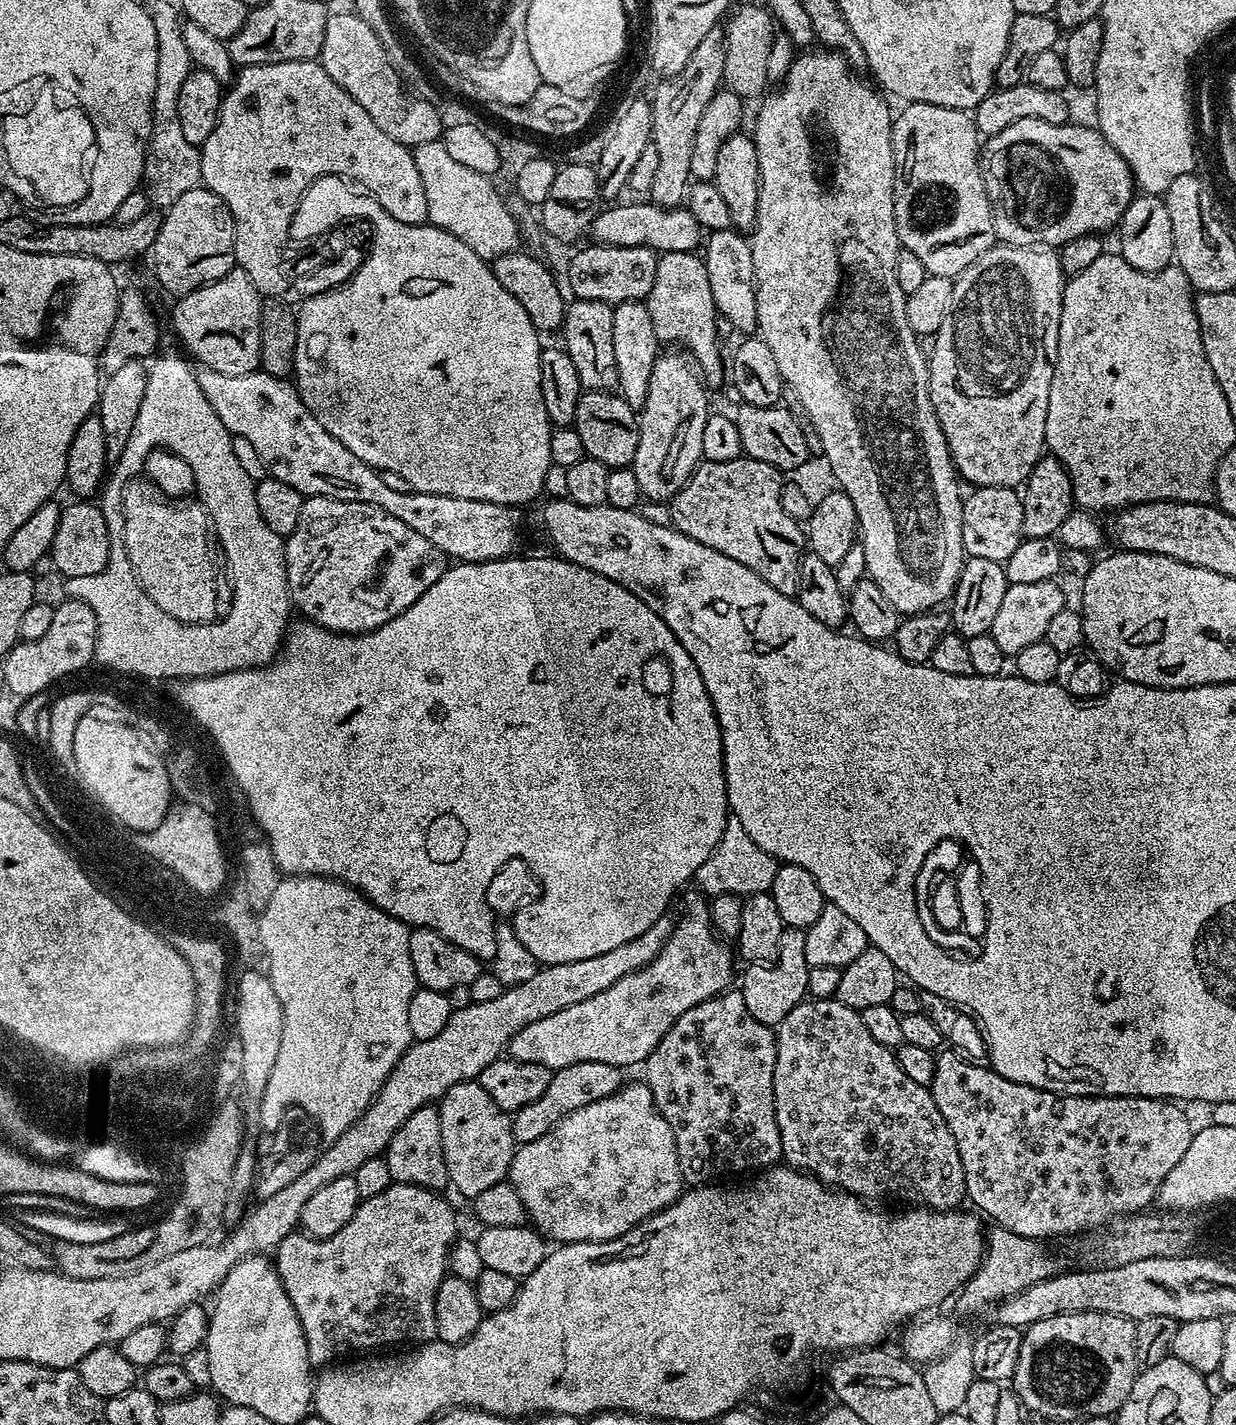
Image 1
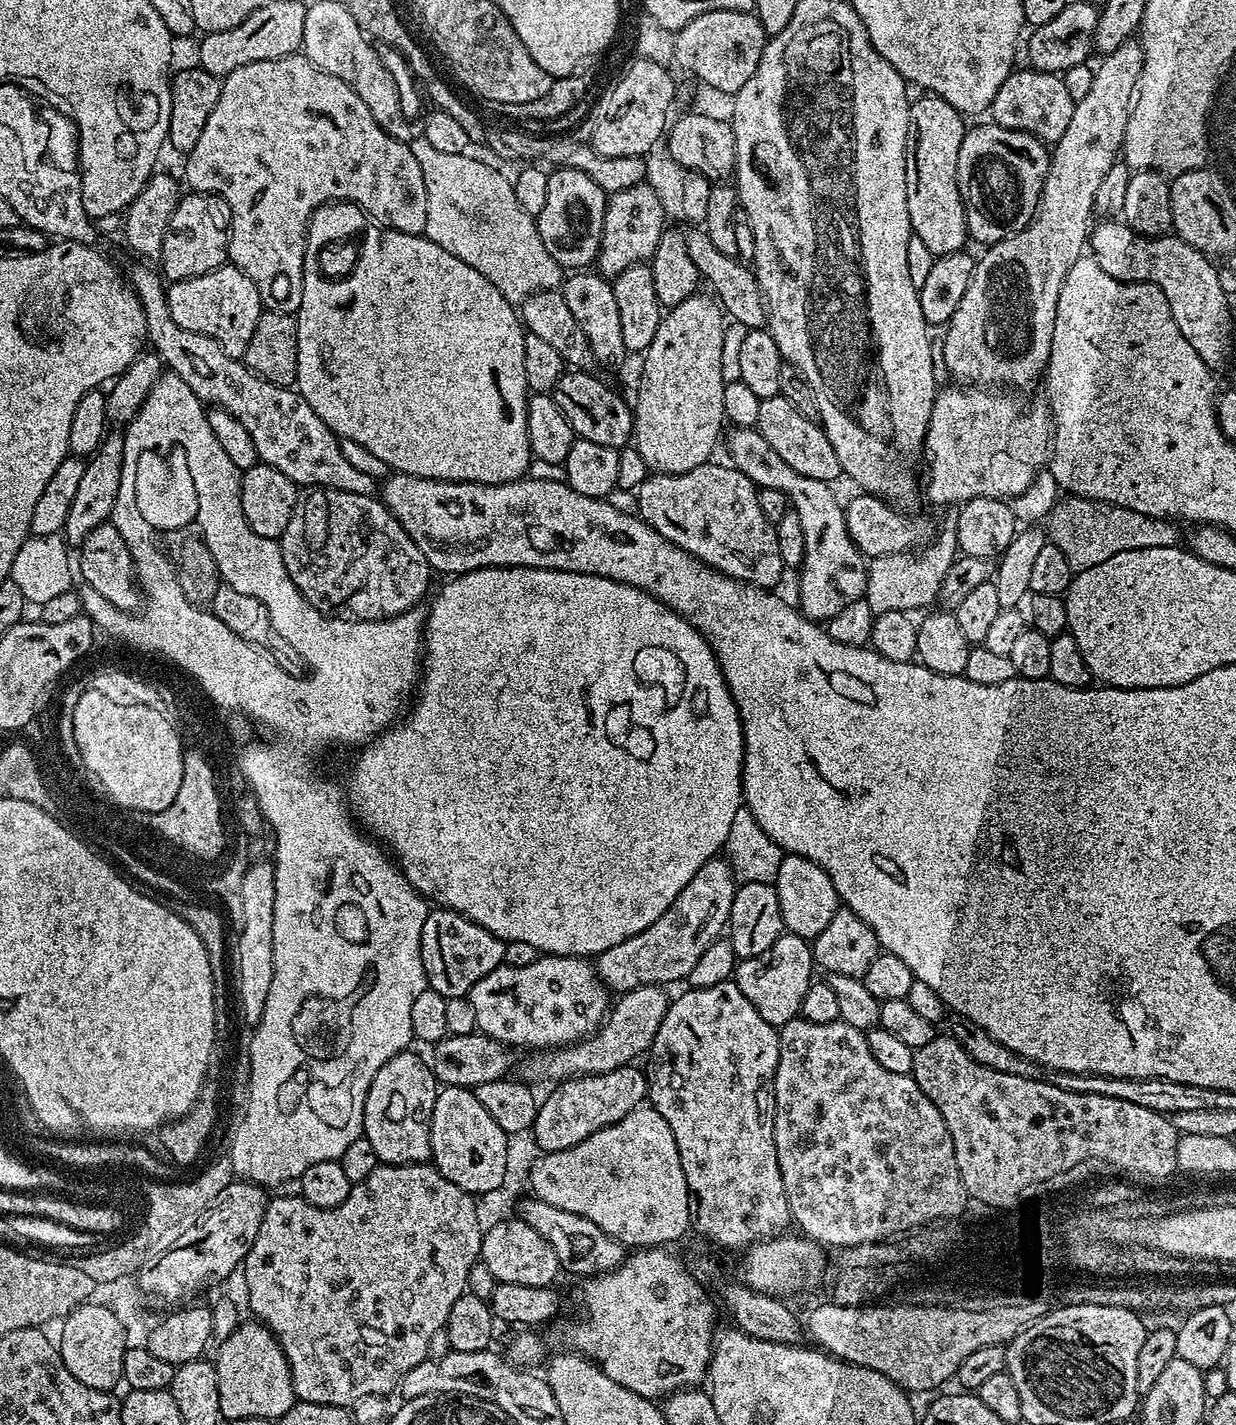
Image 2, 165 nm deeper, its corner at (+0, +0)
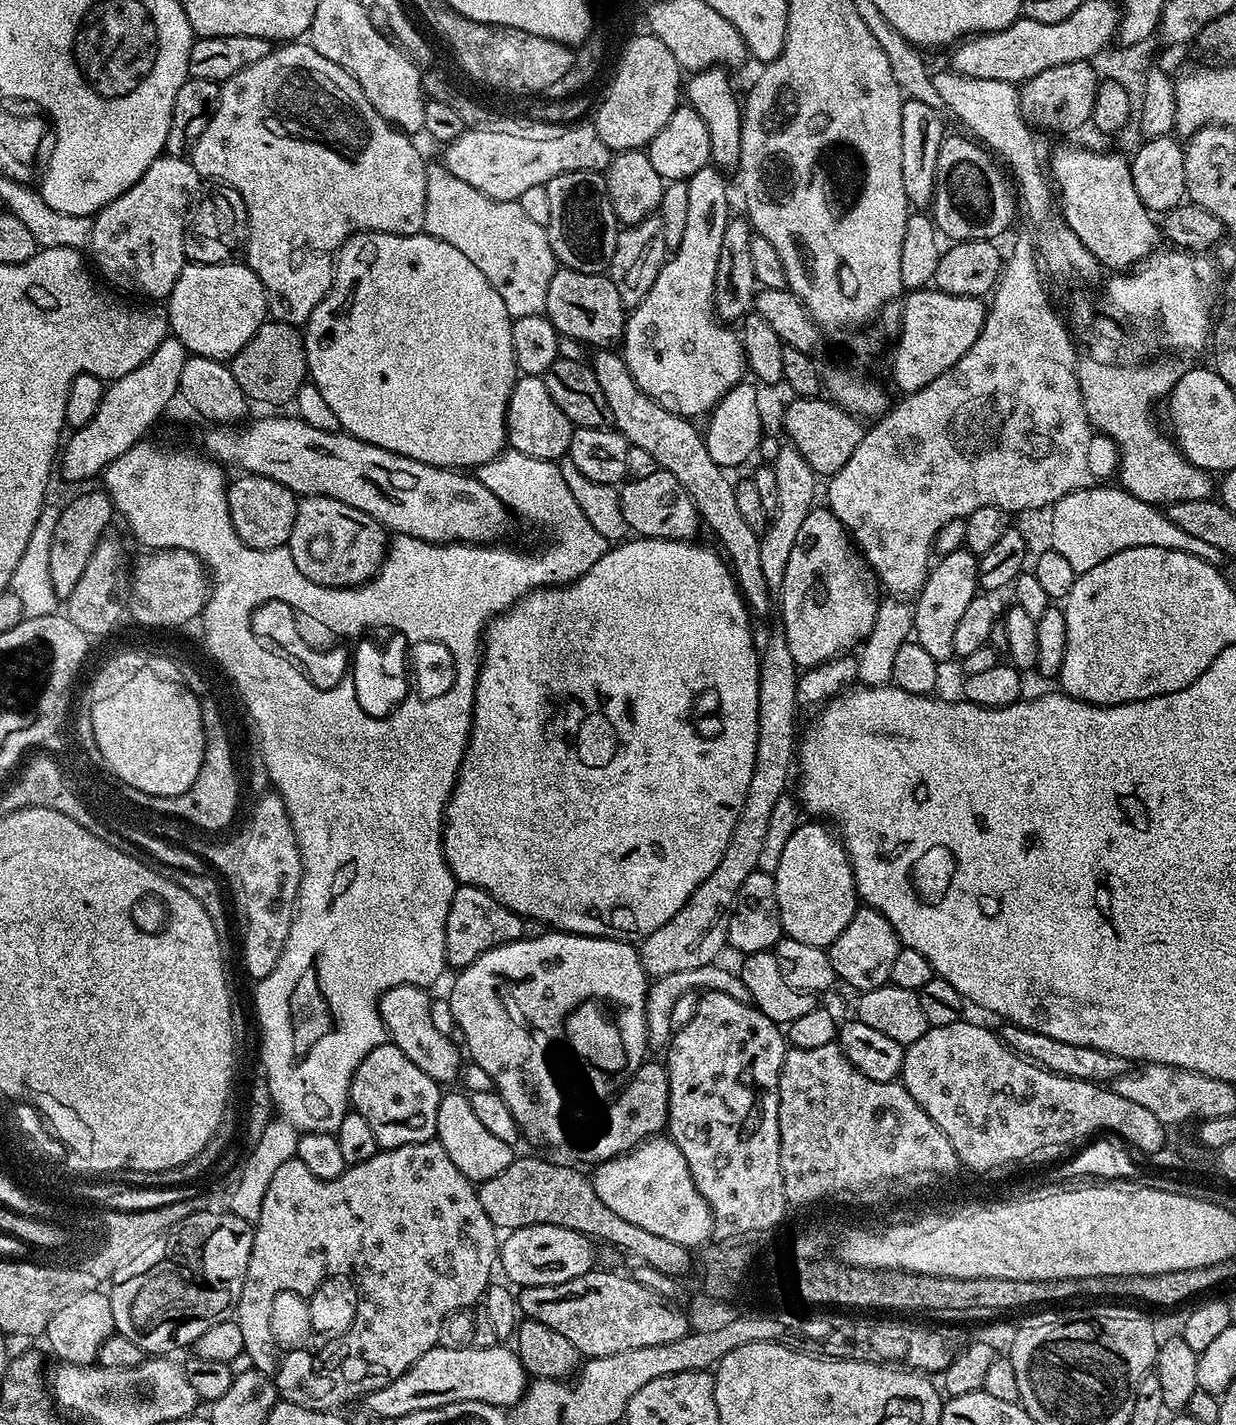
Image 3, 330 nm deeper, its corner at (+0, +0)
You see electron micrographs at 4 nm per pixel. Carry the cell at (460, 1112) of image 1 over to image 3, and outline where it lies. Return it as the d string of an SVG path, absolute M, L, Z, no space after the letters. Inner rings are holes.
M445 1091L438 1102L438 1122L436 1123L435 1139L440 1141L442 1150L450 1157L450 1162L462 1170L467 1180L483 1182L494 1178L494 1174L502 1174L506 1166L510 1166L514 1159L513 1145L501 1142L495 1134L490 1134L486 1126L482 1126L470 1106L468 1096L463 1091Z

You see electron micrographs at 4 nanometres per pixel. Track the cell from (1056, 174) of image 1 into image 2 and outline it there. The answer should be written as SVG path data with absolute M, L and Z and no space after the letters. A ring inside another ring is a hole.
M991 122L969 127L958 150L956 175L969 237L980 246L991 246L1013 232L1022 231L1040 205L1049 163L1049 149L1037 136Z

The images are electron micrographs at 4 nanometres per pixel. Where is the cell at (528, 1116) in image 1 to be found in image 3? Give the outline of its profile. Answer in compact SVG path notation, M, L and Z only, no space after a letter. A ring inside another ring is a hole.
M645 1062L625 1083L624 1087L612 1097L607 1105L608 1113L600 1124L600 1129L584 1144L584 1160L589 1166L604 1164L637 1148L643 1140L651 1140L661 1135L668 1126L668 1107L670 1106L670 1082L668 1070L663 1063Z

